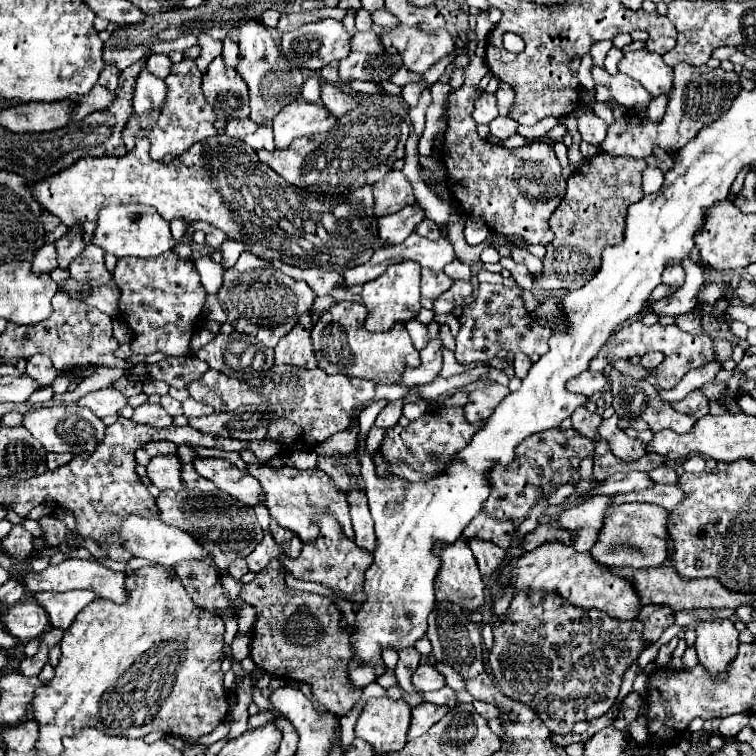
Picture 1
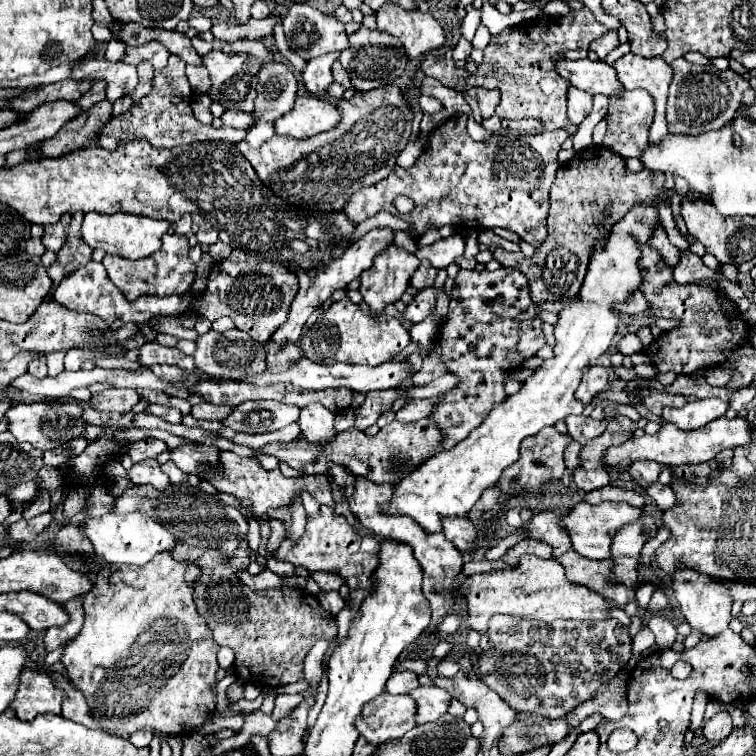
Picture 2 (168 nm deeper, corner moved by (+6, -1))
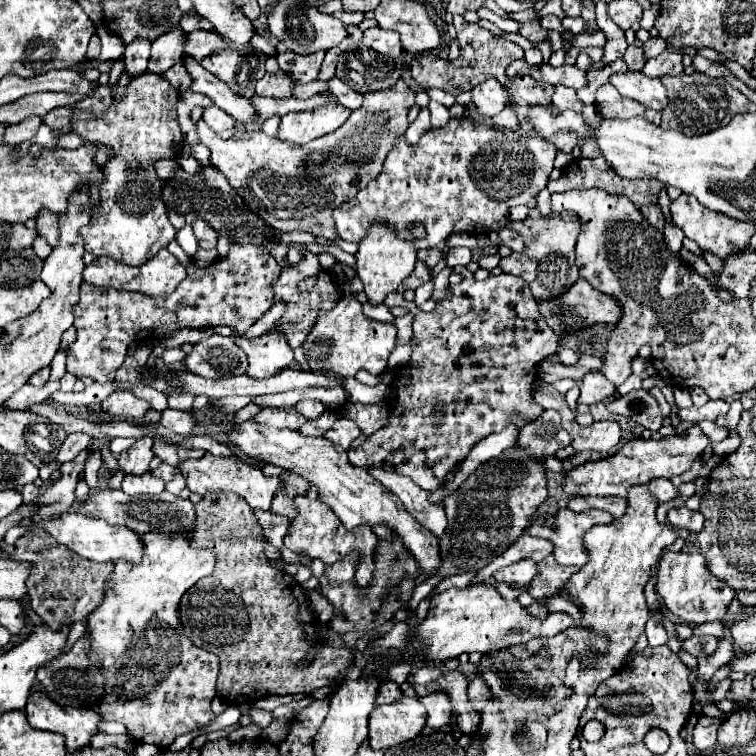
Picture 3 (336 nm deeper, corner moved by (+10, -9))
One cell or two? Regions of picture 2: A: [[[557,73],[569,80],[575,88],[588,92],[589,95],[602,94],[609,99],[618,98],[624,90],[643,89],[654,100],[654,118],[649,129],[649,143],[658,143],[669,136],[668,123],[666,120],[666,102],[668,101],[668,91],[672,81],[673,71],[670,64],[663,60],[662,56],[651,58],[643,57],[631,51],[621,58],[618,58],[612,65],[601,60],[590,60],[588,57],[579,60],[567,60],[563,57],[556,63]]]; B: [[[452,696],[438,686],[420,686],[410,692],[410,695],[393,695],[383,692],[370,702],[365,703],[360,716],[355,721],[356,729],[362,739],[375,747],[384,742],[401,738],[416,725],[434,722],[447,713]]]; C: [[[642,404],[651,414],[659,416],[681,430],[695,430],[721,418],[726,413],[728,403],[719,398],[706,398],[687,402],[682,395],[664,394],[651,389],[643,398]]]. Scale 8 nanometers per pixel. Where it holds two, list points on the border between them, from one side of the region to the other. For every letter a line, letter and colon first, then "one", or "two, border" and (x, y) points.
A: two, border (612, 64), (616, 77), (626, 88)
B: two, border (411, 695), (415, 702), (416, 724)
C: two, border (687, 403), (680, 407), (665, 406), (661, 410), (660, 415)

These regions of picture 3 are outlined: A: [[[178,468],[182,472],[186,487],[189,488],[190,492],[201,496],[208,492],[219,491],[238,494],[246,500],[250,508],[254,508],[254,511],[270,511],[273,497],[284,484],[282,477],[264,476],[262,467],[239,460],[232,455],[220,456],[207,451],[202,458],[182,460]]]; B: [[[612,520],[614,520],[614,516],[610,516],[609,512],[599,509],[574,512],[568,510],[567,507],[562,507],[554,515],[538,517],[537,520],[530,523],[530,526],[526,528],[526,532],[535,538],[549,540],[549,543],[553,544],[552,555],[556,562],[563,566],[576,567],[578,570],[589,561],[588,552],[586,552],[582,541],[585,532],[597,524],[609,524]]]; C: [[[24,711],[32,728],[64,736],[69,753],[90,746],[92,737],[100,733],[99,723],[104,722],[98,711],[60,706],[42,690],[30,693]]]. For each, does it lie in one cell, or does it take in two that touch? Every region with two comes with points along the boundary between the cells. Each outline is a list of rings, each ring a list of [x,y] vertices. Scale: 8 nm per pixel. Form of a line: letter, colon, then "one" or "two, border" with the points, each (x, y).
A: one
B: one
C: one

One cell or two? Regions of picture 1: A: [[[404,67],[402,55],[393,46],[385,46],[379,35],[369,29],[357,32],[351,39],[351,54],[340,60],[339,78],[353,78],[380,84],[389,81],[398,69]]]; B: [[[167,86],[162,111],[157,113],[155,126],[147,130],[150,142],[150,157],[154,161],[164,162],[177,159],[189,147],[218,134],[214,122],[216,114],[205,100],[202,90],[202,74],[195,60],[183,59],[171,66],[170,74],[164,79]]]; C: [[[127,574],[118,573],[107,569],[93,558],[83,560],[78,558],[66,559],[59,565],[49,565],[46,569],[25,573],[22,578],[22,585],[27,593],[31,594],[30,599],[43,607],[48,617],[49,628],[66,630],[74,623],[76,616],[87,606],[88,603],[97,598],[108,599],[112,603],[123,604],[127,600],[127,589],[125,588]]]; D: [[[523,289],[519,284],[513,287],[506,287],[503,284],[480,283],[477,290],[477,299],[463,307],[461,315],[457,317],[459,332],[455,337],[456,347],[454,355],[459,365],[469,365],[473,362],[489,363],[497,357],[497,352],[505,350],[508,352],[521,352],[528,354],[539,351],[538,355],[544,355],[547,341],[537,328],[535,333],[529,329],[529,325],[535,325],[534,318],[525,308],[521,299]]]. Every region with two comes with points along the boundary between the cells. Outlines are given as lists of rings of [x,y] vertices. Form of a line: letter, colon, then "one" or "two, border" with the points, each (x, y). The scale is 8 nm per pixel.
A: one
B: one
C: two, border (30, 593), (34, 591), (90, 589), (98, 597)
D: one

